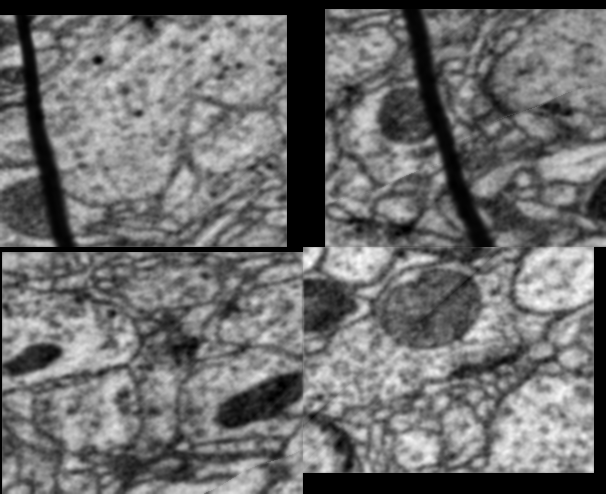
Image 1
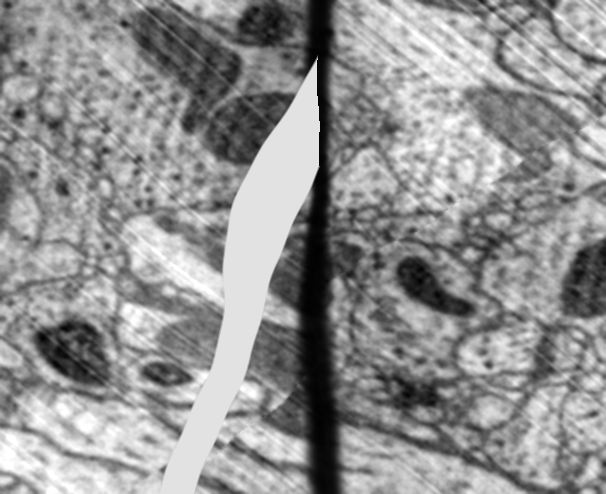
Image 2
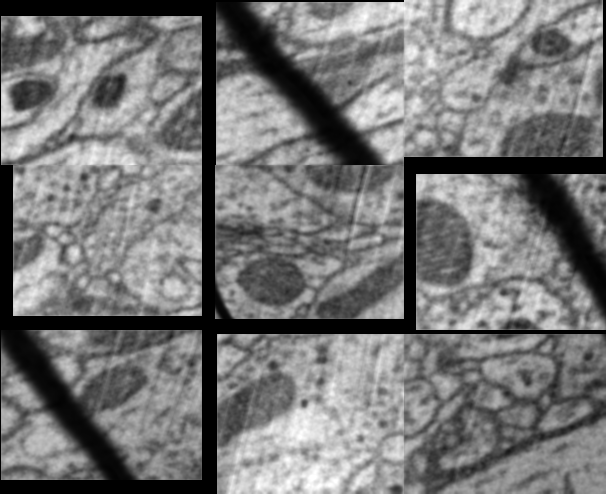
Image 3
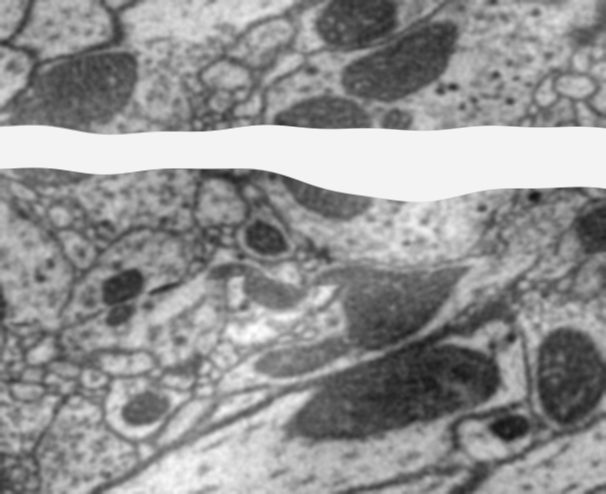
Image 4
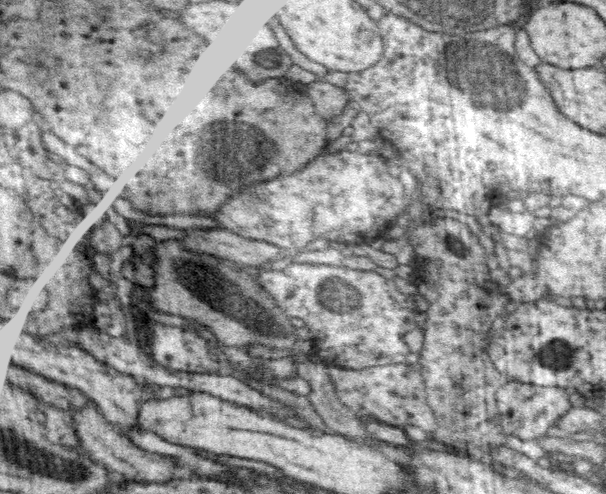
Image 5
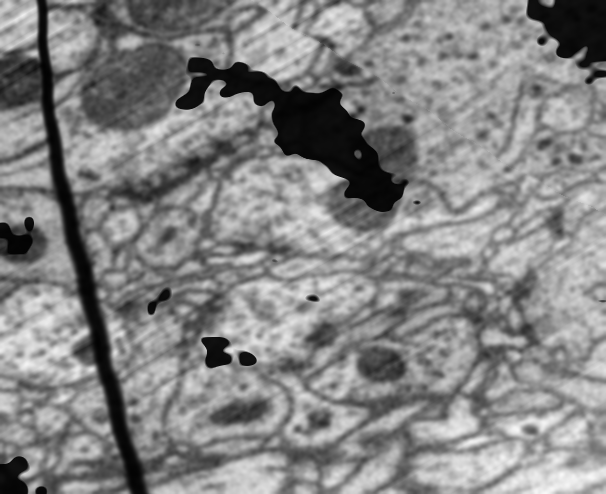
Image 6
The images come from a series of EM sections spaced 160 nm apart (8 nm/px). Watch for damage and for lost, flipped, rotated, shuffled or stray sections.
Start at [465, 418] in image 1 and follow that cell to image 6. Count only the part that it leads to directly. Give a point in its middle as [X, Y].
[170, 236]

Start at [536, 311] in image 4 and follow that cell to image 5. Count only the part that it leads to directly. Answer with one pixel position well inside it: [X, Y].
[105, 444]

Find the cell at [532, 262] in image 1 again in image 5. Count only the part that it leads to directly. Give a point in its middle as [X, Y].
[330, 29]

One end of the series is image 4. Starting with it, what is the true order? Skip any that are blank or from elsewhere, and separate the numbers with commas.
4, 2, 3, 5, 6, 1

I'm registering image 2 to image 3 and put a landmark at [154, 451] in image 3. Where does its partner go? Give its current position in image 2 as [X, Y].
[433, 114]

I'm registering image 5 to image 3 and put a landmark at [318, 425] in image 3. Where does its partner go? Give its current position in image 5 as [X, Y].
[81, 77]

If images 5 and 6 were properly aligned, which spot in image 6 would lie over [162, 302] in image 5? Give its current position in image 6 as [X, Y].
[461, 304]

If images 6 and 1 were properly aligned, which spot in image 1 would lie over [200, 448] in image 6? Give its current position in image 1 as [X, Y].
[221, 439]

